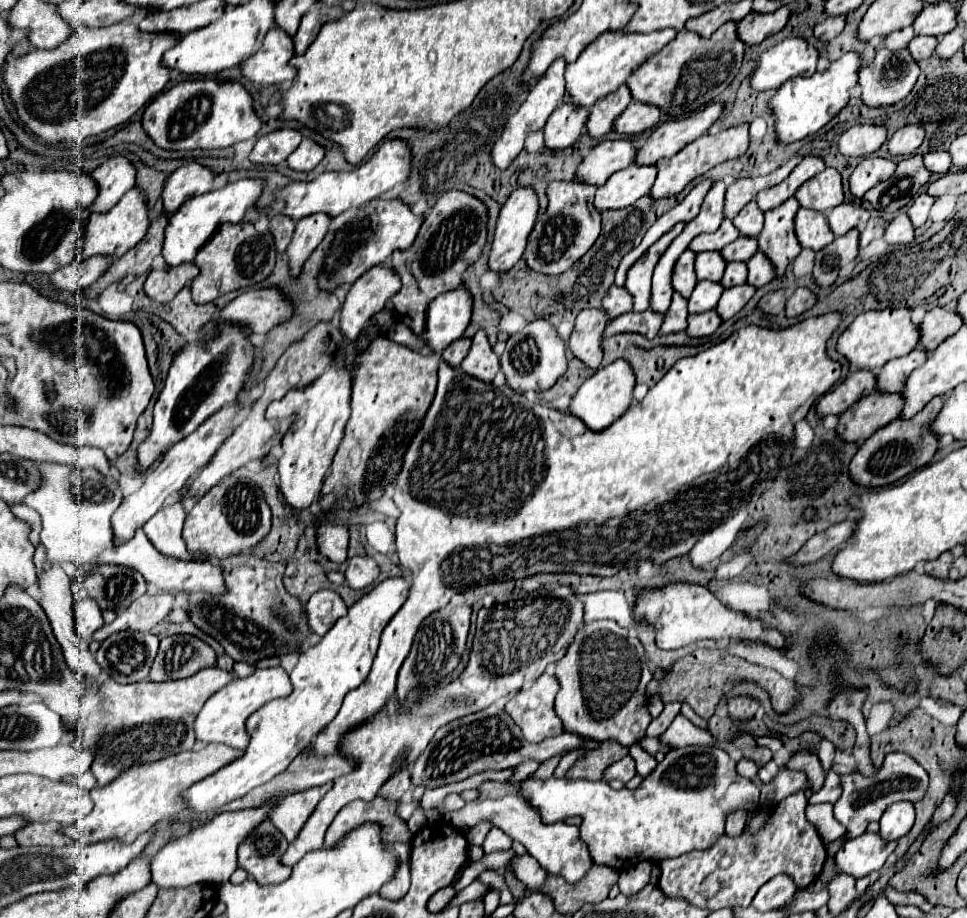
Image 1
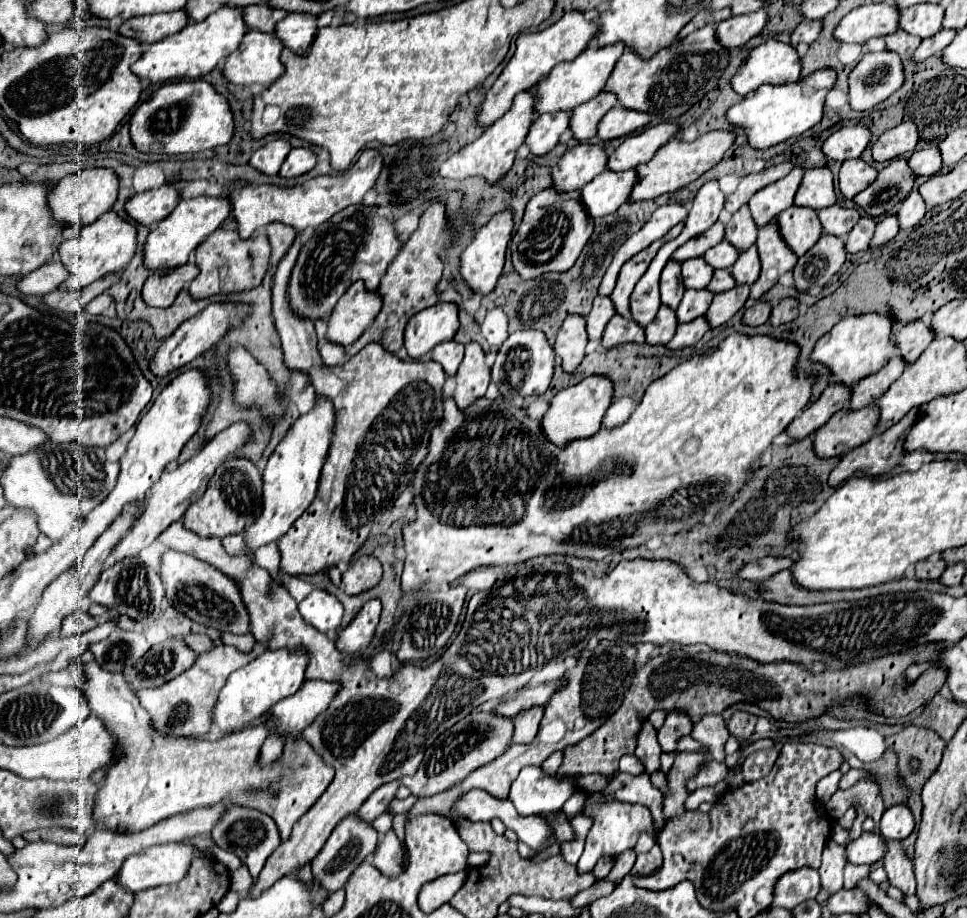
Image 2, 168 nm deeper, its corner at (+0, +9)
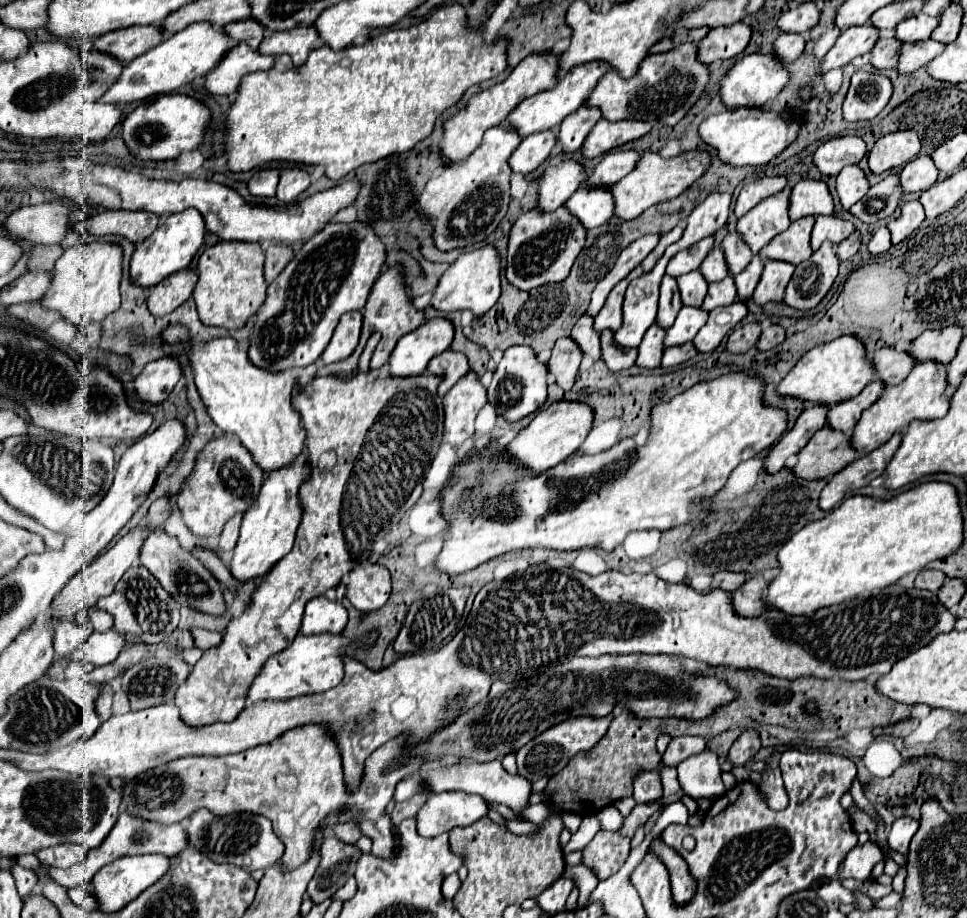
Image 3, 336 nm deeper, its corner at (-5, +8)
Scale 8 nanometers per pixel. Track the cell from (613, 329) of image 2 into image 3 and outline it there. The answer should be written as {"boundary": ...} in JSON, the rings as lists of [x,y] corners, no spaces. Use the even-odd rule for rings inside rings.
{"boundary":[[[603,330],[601,332],[601,350],[603,350],[603,360],[611,370],[625,370],[635,364],[637,360],[637,348],[621,348],[613,344],[613,330]]]}

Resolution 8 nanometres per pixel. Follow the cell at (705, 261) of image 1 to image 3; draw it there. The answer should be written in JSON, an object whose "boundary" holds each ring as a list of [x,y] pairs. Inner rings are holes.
{"boundary":[[[693,270],[677,278],[679,290],[681,290],[681,302],[687,306],[701,306],[703,298],[707,294],[707,280],[701,272]]]}

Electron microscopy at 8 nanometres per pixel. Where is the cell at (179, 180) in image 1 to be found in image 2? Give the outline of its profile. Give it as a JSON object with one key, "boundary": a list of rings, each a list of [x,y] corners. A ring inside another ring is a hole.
{"boundary":[[[166,183],[158,189],[132,195],[124,209],[136,223],[152,227],[164,217],[168,217],[176,203],[178,203],[178,191],[172,187],[172,183]]]}

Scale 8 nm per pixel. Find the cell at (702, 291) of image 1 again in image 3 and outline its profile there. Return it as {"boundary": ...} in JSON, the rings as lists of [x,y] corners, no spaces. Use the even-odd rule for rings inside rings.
{"boundary":[[[683,306],[677,314],[675,324],[667,330],[665,346],[677,346],[693,340],[705,322],[707,322],[707,312],[703,308]]]}

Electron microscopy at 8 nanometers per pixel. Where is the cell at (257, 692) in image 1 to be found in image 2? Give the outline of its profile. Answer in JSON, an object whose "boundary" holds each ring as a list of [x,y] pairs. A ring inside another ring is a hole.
{"boundary":[[[304,647],[294,649],[274,649],[266,651],[260,657],[256,657],[252,663],[244,665],[242,669],[234,671],[228,677],[228,683],[220,691],[218,703],[212,711],[214,723],[222,729],[222,733],[232,733],[242,729],[246,723],[260,717],[264,711],[268,711],[276,701],[290,697],[300,689],[304,683],[304,671],[308,667],[308,651]]]}

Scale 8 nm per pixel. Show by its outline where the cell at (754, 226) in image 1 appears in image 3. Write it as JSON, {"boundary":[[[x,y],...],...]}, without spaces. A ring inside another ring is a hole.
{"boundary":[[[729,232],[723,240],[723,252],[725,252],[725,258],[729,262],[729,272],[731,276],[733,274],[739,274],[753,258],[753,252],[749,250],[749,244],[741,238],[741,234],[735,232]]]}

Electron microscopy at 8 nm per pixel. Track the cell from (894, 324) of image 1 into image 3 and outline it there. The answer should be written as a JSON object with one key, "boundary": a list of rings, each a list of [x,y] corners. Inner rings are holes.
{"boundary":[[[845,334],[809,350],[783,378],[783,382],[777,386],[777,392],[797,396],[807,404],[833,404],[857,396],[857,392],[871,384],[875,378],[877,370],[873,358],[865,350],[865,342],[857,334]]]}

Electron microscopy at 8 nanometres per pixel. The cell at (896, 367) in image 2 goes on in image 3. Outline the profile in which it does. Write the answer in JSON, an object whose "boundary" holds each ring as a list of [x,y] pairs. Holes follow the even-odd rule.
{"boundary":[[[875,380],[869,386],[865,386],[865,390],[861,390],[855,398],[849,398],[847,402],[835,402],[829,408],[827,424],[835,430],[851,434],[853,426],[861,418],[861,412],[869,408],[873,402],[877,402],[877,398],[881,398],[883,392],[885,392],[885,384],[881,380]]]}

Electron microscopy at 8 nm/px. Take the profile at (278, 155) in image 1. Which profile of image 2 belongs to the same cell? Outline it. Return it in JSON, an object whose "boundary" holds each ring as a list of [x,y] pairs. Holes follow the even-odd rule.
{"boundary":[[[284,139],[270,141],[252,153],[250,165],[264,175],[278,175],[278,169],[282,165],[282,161],[286,159],[288,151],[290,151],[290,145]]]}

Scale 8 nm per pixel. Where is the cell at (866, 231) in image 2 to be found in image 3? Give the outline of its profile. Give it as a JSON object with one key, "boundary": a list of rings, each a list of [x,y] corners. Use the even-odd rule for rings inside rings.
{"boundary":[[[855,230],[847,240],[843,240],[843,242],[839,244],[837,256],[839,256],[841,260],[849,260],[853,254],[857,254],[859,246],[861,246],[861,232]]]}

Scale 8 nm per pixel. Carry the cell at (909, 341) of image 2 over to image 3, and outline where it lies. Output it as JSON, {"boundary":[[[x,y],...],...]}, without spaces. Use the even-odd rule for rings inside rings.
{"boundary":[[[883,346],[873,356],[877,376],[887,386],[895,386],[895,384],[903,382],[905,376],[913,370],[915,362],[917,360],[907,350],[897,350],[895,346]]]}

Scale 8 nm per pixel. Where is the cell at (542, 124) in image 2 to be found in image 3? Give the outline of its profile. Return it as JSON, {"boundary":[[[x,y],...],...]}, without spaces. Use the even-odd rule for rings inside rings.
{"boundary":[[[545,130],[545,132],[523,138],[519,148],[509,158],[511,170],[521,172],[521,174],[533,172],[539,164],[543,164],[547,160],[555,142],[557,142],[557,134],[553,130]]]}

